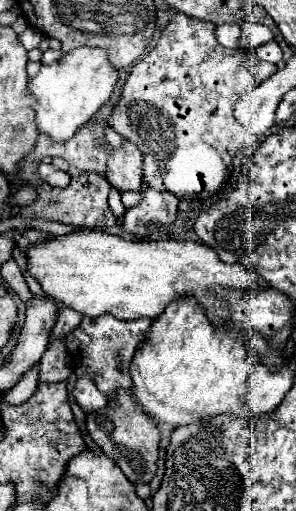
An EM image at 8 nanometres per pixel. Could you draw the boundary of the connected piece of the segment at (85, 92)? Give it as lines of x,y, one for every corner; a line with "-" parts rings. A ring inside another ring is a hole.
76,48
50,66
42,66
40,72
28,82
28,92
38,98
32,105
36,112
36,126
40,134
46,134
54,142
70,140
110,98
118,80
116,68
108,62
102,48

